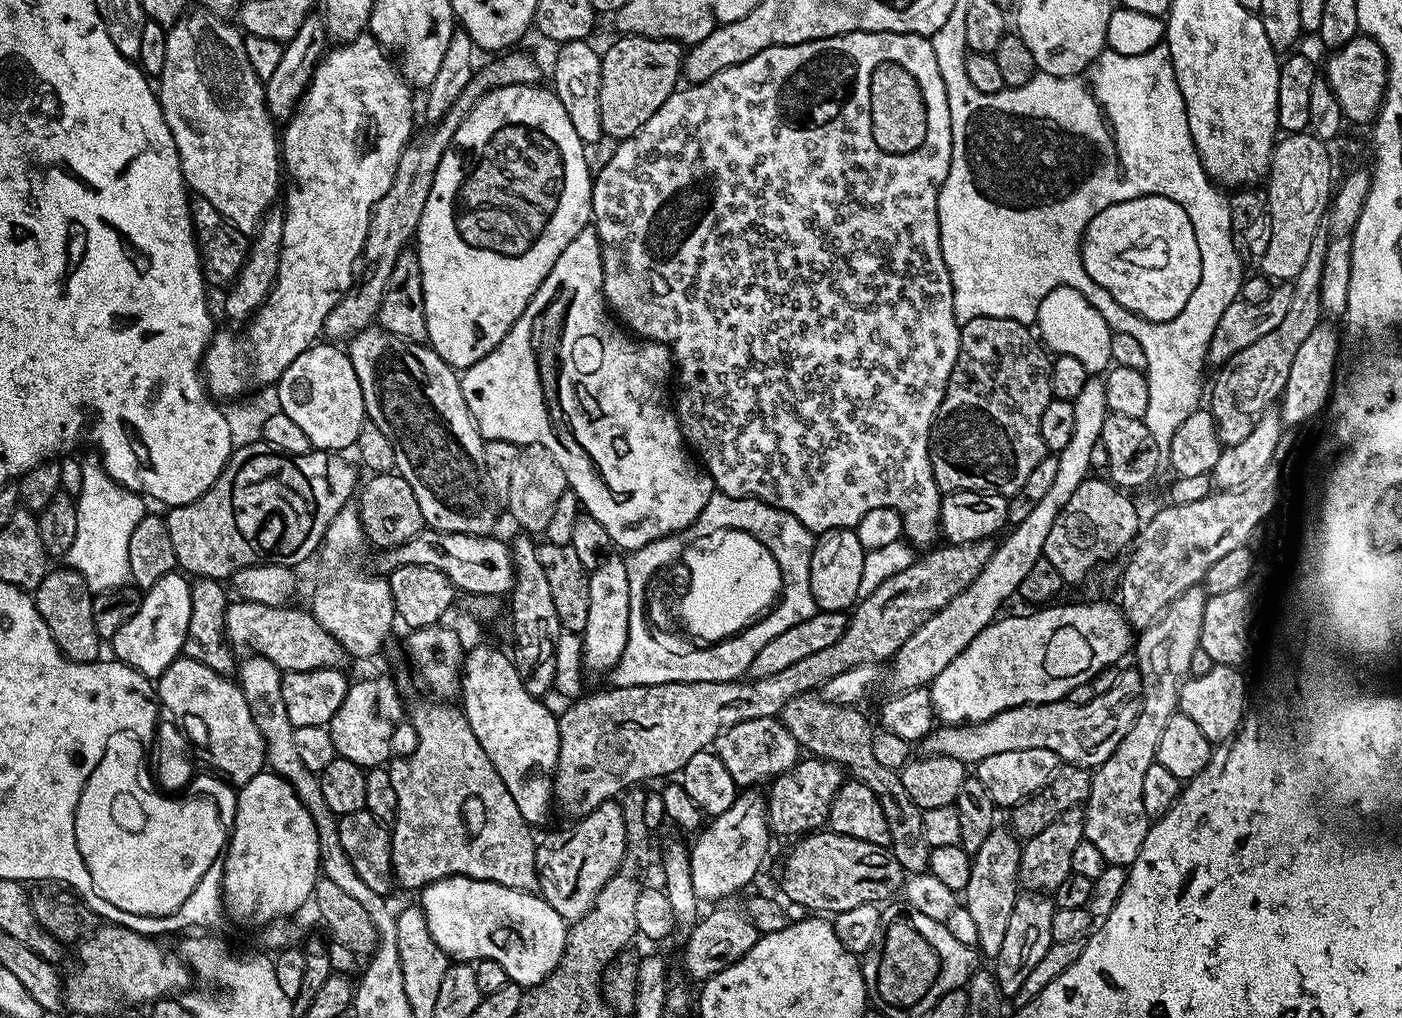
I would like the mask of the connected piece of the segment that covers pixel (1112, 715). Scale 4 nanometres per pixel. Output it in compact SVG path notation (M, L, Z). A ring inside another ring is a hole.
M1135 670L1117 671L1114 686L1085 704L1071 704L1067 698L1057 698L1054 702L1029 702L1026 706L1004 708L1002 714L994 718L984 719L980 724L962 724L959 726L940 726L928 733L922 741L923 751L933 756L949 756L958 758L966 766L975 766L982 758L990 758L990 754L1006 754L1018 750L1050 750L1057 761L1065 764L1076 764L1080 768L1095 770L1118 750L1118 742L1126 738L1130 726L1140 713L1140 676Z

